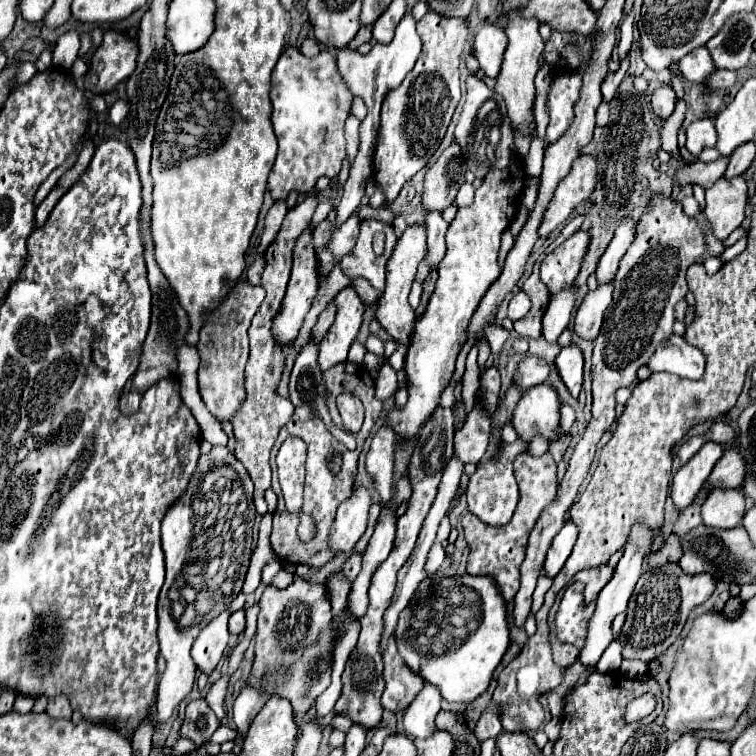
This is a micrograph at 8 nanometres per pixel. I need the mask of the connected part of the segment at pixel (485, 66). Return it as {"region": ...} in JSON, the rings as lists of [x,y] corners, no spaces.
{"region":[[[485,22],[477,32],[473,44],[473,54],[479,60],[479,68],[485,72],[485,76],[495,78],[499,74],[505,48],[507,48],[507,34],[499,26]]]}

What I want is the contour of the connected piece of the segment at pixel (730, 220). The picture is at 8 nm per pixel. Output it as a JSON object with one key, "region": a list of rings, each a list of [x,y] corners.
{"region":[[[743,176],[737,178],[719,178],[713,188],[705,190],[705,198],[707,198],[707,206],[703,208],[703,214],[707,218],[707,222],[711,224],[711,230],[715,234],[717,240],[725,240],[735,228],[741,226],[743,218],[745,218],[745,206],[747,206],[747,182]]]}

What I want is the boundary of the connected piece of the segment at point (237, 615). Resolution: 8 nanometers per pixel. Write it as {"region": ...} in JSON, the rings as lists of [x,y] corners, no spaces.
{"region":[[[237,610],[229,618],[229,632],[231,634],[241,634],[245,630],[245,612]]]}

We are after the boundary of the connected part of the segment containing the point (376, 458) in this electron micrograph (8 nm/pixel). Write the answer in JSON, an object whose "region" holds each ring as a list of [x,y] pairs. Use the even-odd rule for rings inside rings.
{"region":[[[383,426],[367,452],[365,468],[367,474],[375,480],[375,488],[381,494],[381,498],[387,502],[391,498],[391,488],[393,488],[393,460],[395,460],[395,448],[397,448],[397,438],[395,432],[387,426]]]}

